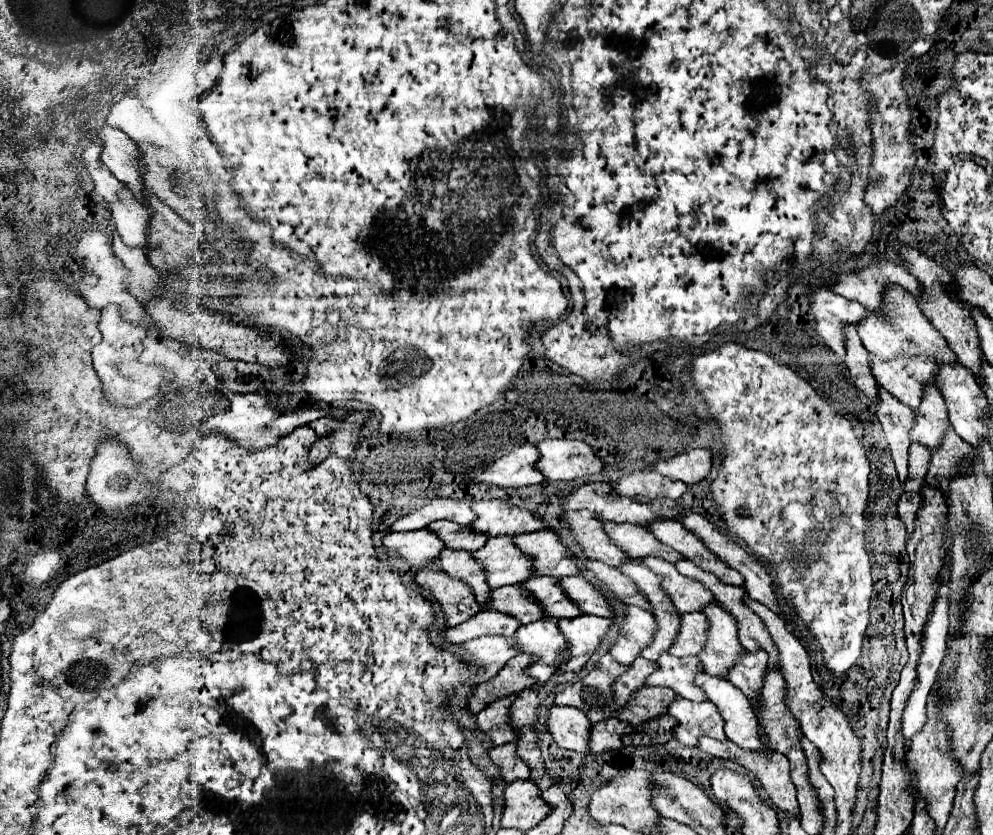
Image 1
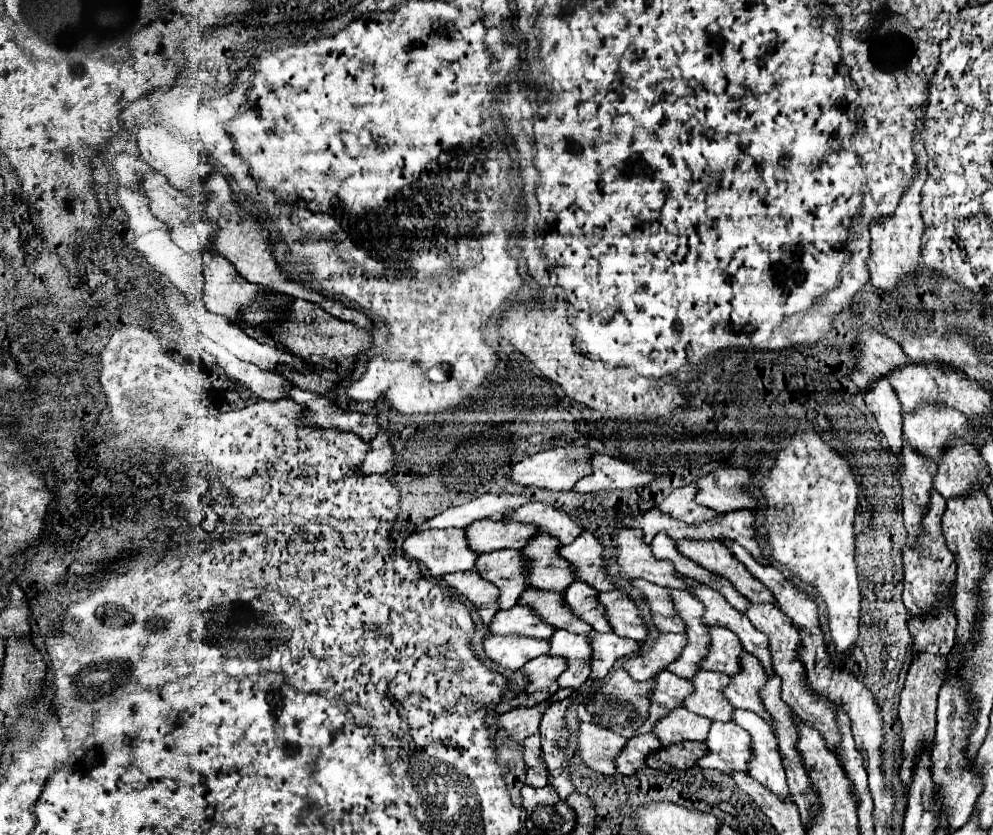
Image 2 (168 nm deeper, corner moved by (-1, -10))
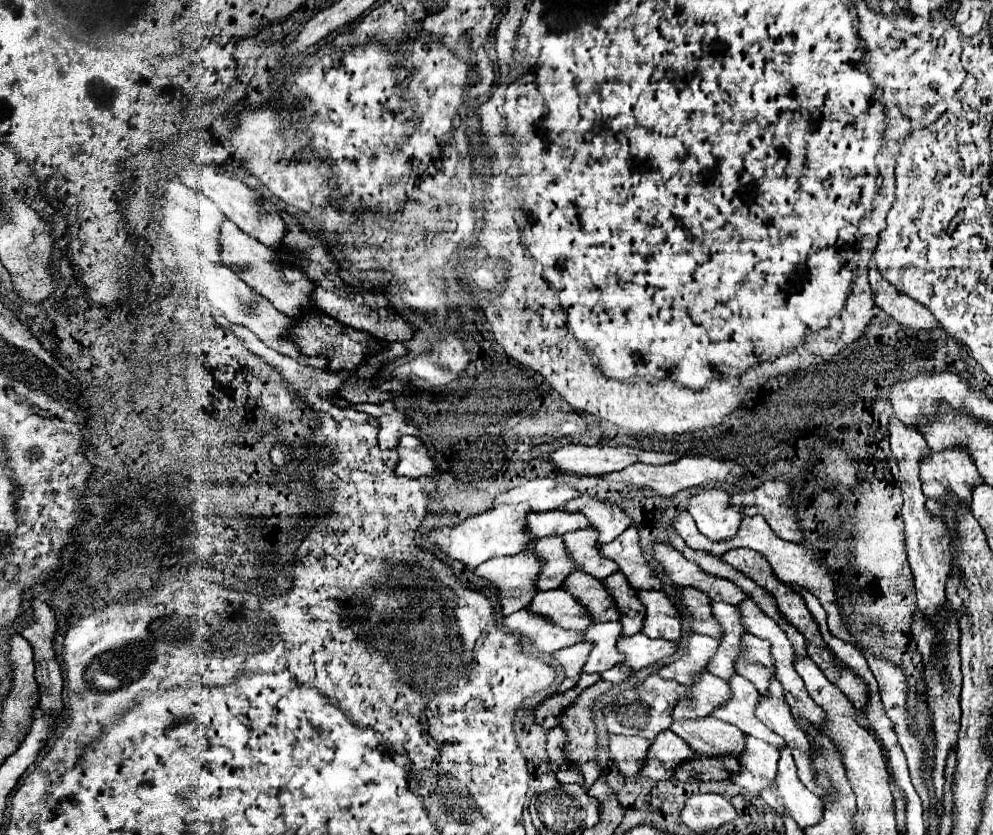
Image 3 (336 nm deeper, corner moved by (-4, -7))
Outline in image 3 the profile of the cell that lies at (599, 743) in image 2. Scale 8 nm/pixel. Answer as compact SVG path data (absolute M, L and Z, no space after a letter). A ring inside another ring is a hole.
M609 735L609 755L617 771L623 775L637 775L637 767L641 765L641 759L645 759L649 743L651 741L643 737Z

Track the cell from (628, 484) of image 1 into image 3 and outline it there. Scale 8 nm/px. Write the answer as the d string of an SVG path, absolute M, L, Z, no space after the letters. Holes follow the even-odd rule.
M701 489L687 503L687 511L693 515L699 533L711 541L723 541L737 533L743 519L739 507L729 505L729 493L723 489Z

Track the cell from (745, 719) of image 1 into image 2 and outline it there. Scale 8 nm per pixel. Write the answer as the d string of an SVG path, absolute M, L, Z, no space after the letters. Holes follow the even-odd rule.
M734 710L734 722L750 732L754 756L750 760L750 776L774 792L782 800L792 800L786 786L786 770L782 766L782 756L778 754L778 740L772 728L754 712Z

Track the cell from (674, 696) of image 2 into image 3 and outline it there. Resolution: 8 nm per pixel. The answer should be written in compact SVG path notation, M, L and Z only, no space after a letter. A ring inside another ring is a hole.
M707 671L693 679L693 683L687 689L693 693L693 699L677 701L677 705L671 711L673 719L707 717L709 711L713 711L713 707L721 703L721 699L729 699L729 685L723 679L709 675Z

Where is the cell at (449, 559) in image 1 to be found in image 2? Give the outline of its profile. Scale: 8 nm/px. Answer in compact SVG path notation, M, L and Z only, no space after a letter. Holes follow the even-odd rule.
M496 550L482 554L474 568L482 578L500 588L500 606L510 610L526 590L526 558L520 550Z

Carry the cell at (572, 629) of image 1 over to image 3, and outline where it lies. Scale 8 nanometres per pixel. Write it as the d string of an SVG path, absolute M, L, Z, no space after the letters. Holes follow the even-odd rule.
M631 635L631 637L619 637L617 641L617 651L625 655L623 665L615 665L607 671L601 673L603 681L619 683L629 677L633 669L641 669L647 665L657 663L659 659L669 657L677 645L673 641L663 641L663 639L649 639L645 635Z

